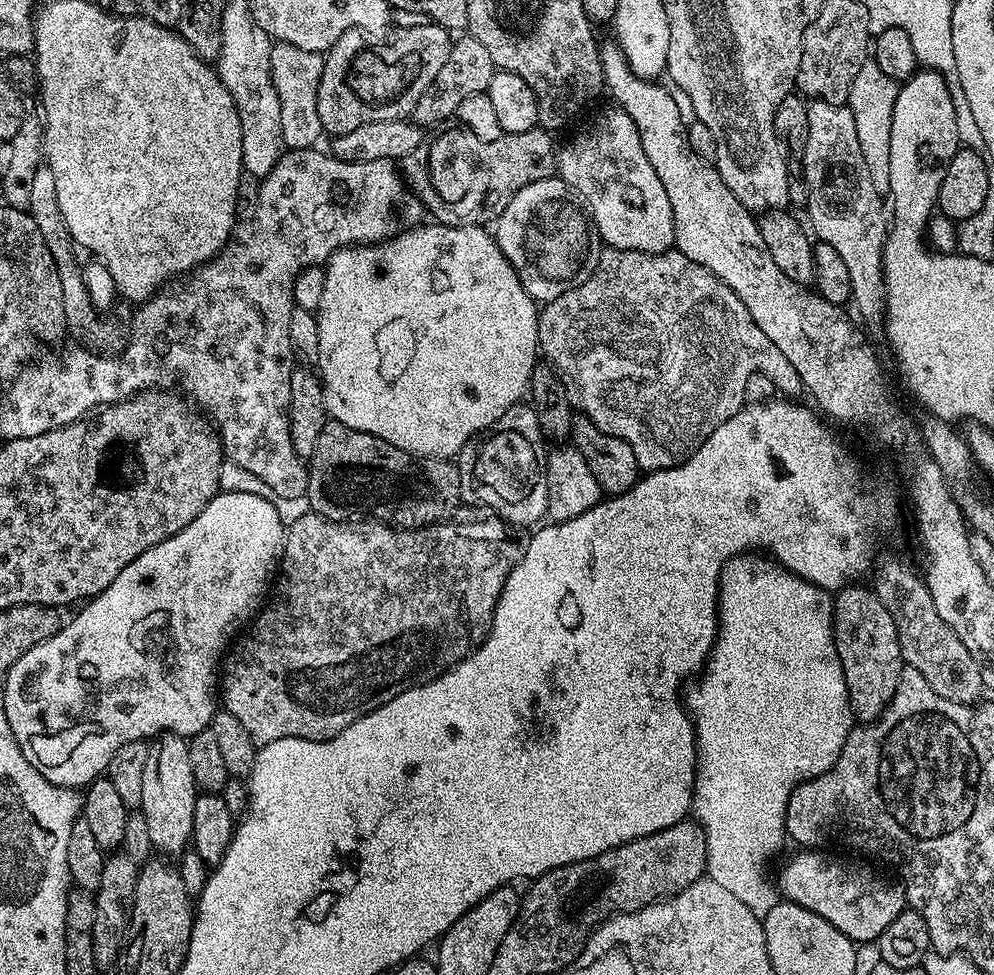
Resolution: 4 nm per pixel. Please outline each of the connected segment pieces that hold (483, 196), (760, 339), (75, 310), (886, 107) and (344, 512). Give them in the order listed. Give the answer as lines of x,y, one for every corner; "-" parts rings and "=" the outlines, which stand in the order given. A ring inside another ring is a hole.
539,126
525,132
507,133
498,138
498,142
482,142
482,138
474,138
469,128
455,127
445,127
439,133
440,144
432,148
432,180
436,180
436,188
440,188
440,197
433,198
432,204
444,208
439,223
487,225
506,210
510,198
514,198
522,186
547,180
556,172
558,148
552,145
553,133
=
605,247
598,258
598,266
594,270
594,274
590,274
590,278
586,278
586,282
566,290
566,294
547,301
539,309
538,315
540,317
538,322
539,355
556,371
558,378
562,378
568,391
568,401
572,404
573,409
586,418
590,418
590,422
594,422
594,426
598,426
598,430
602,430
614,438
622,438
622,442
629,444
634,450
634,458
638,462
638,466
645,473
657,472
663,468
673,468
681,464
683,460
690,459
702,446
702,442
706,442
706,438
710,438
710,434
714,434
714,430
718,430
718,426
722,426
722,422
726,422
726,418
734,418
734,414
738,414
738,410
745,407
743,391
746,378
755,371
766,374
774,382
777,393
783,394
785,397
800,398
805,395
804,383
802,378
798,378
798,370
794,370
794,366
790,366
790,362
787,361
786,354
782,354
782,350
778,350
778,346
774,346
774,342
770,342
770,338
766,338
766,334
762,334
762,330
758,330
758,322
754,322
754,318
750,318
750,314
738,298
738,294
734,290
730,290
728,284
723,284
719,276
710,274
696,262
690,262
690,258
686,258
686,254
675,250
631,252
630,250
=
42,162
35,168
33,185
30,186
30,202
27,211
34,218
34,222
41,231
42,238
51,257
54,258
55,266
59,272
59,282
62,285
62,304
67,315
66,323
70,329
70,334
78,337
79,341
100,348
106,355
115,355
123,352
128,344
128,338
131,333
131,325
127,322
121,322
120,319
106,314
99,316
89,298
85,288
85,278
83,265
78,262
78,246
66,226
66,220
62,216
62,210
59,209
58,190
54,190
54,174
46,162
-
100,317
100,318
98,318
=
870,58
858,70
848,95
848,109
854,114
854,127
858,133
858,146
862,150
862,158
866,158
866,166
870,170
870,178
874,178
874,186
880,193
887,193
890,186
890,121
894,119
894,102
900,93
900,84
890,74
878,70
875,59
=
329,419
308,464
306,504
327,520
344,522
349,519
348,508
363,508
381,524
405,530
426,528
434,523
432,507
436,504
436,472
432,464
428,458
401,454
398,446
390,446
390,442
374,434

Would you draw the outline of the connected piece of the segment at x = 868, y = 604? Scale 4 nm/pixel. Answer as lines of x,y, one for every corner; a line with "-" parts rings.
845,586
835,593
832,606
832,636
836,640
842,674
846,678
848,701
859,723
871,724
886,710
905,662
898,646
898,630
886,606
878,602
871,587

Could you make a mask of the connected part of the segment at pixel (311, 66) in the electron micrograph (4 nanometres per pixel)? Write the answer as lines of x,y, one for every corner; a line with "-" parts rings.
273,43
270,54
272,85
282,106
282,138
285,149
314,148
324,132
318,116
318,86
324,69
324,56
319,52
298,50
293,44

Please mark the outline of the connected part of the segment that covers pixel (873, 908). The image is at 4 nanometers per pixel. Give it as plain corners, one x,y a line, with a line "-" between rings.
800,850
793,860
784,864
778,879
778,892
785,900
801,904
806,910
826,918
842,934
854,942
879,941
882,930
906,910
903,887
883,880
872,868
855,864
852,860
839,860
836,856
823,856
820,850

